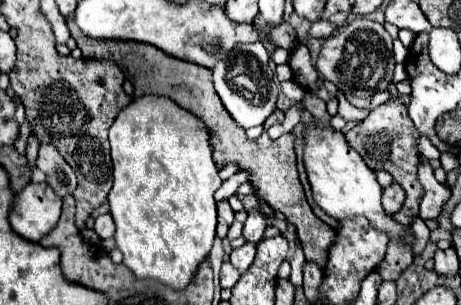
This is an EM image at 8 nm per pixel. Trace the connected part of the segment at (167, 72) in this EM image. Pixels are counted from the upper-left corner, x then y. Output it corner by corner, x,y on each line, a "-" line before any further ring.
72,19
68,21
68,29
84,57
110,59
120,67
124,77
128,81
132,81
132,85
134,85
134,97
142,97
148,93
164,95
164,97
174,99
182,109
200,117
210,131
210,143
214,149
216,165
224,167
226,163
238,163
242,171
248,171
250,183
256,187
256,197
266,201
272,209
284,213
284,217
296,227
296,233
302,241
306,259
318,263
324,269
326,253
328,253
328,247
334,241
336,233
332,227
328,227
324,221
320,221
312,213
312,209
306,201
304,187
302,187
302,183
298,179
298,171
296,171
294,137
290,133
286,133
280,139
272,141
266,133
266,129
270,125
280,123
284,119
284,113
280,109
276,109
274,115
270,115
270,119
264,123
264,133
258,139
248,139
244,129
238,127
234,123
234,119
230,119
230,115
226,115
226,109
222,107
222,101
218,99
218,93
214,91
214,83
210,83
212,71
208,71
206,67
200,67
200,65
194,65
194,63
188,63
182,59
174,59
172,55
166,55
164,51
158,51
158,47
146,45
146,43
118,41
118,39
106,39
106,41
90,39
88,35
82,35
82,31
78,31
78,25

